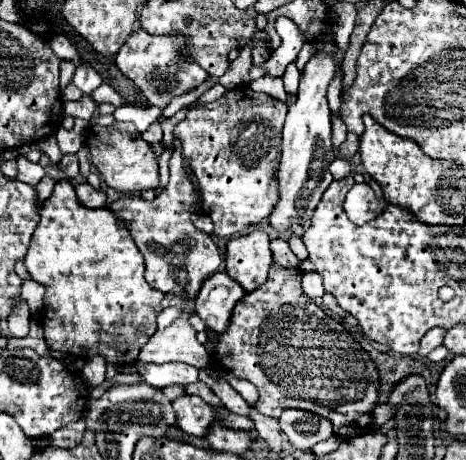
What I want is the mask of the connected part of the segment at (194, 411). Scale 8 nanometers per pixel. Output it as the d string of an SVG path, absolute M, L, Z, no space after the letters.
M181 395L171 403L177 415L177 425L189 435L205 437L209 423L213 423L213 407L197 395Z

